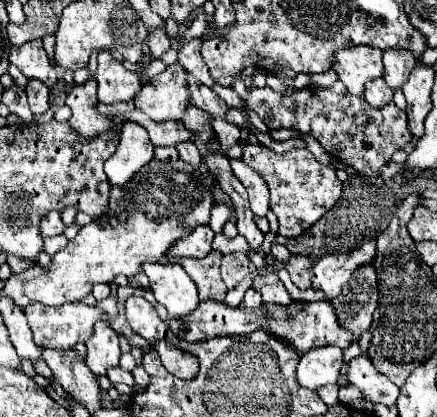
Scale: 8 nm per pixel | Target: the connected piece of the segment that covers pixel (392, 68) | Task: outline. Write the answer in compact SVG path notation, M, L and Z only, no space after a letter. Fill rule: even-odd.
M386 50L384 52L384 80L388 88L402 90L404 80L408 80L412 68L416 66L416 56L410 50Z

